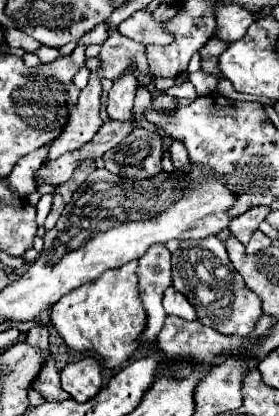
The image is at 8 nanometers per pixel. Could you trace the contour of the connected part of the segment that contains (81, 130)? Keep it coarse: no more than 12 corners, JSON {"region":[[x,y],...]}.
{"region":[[99,74],[71,108],[63,134],[51,142],[47,160],[83,148],[97,134]]}

